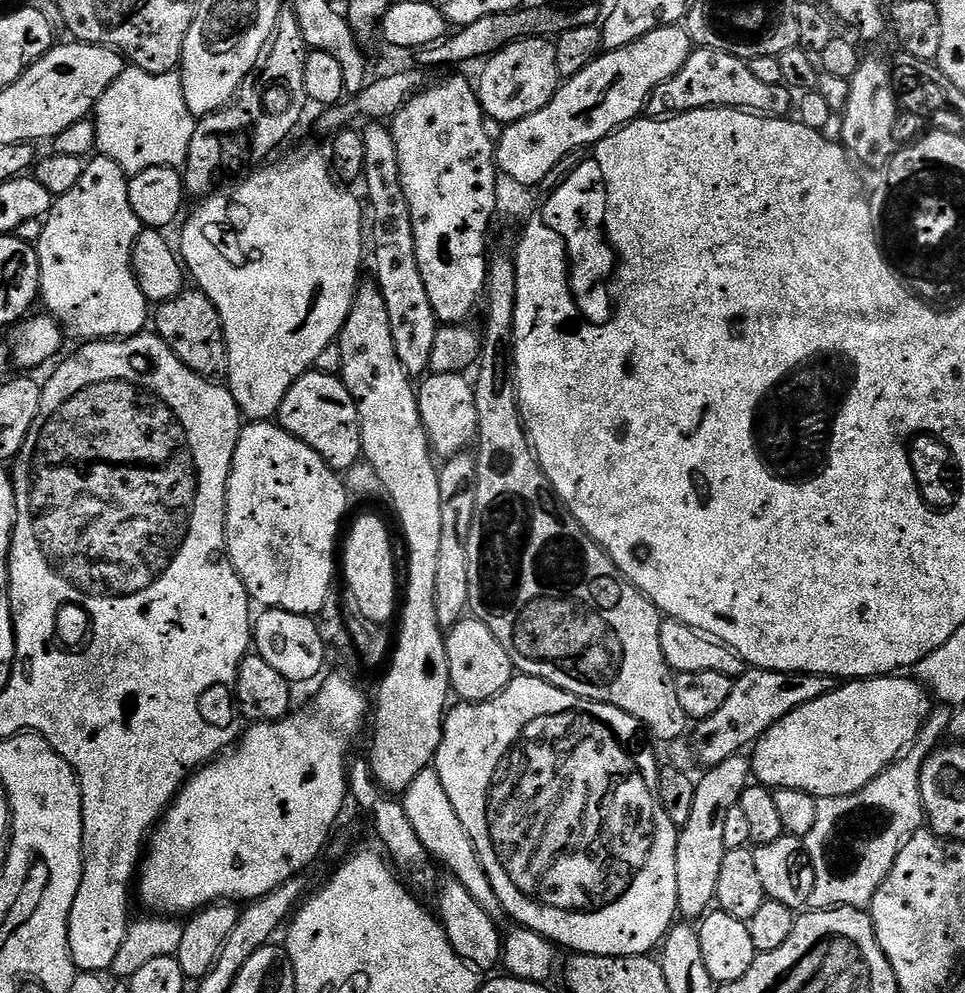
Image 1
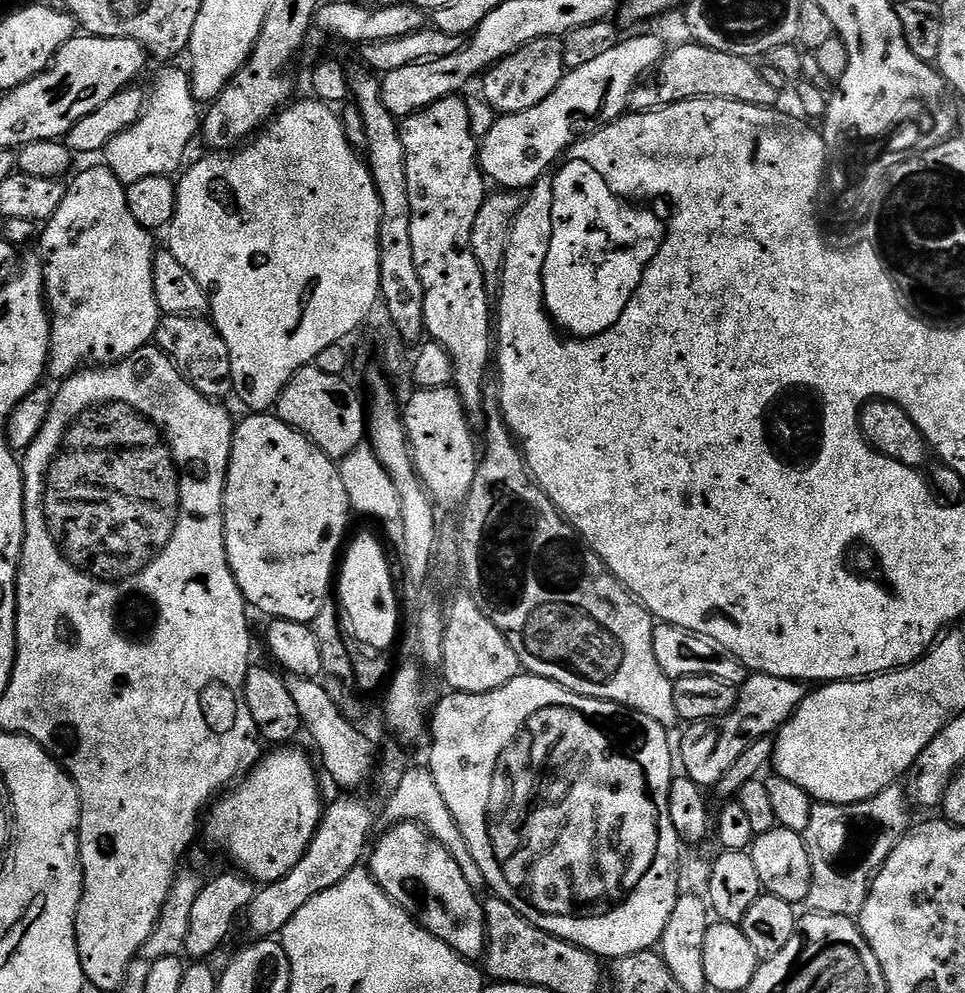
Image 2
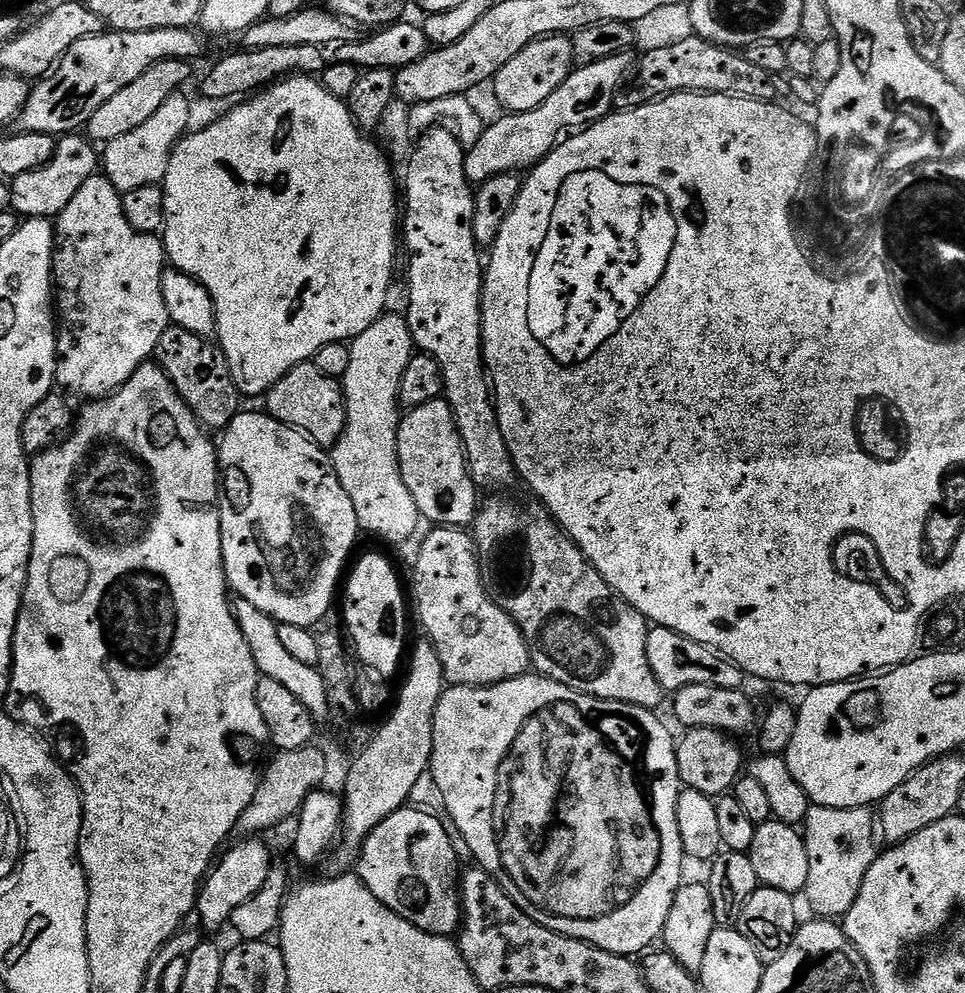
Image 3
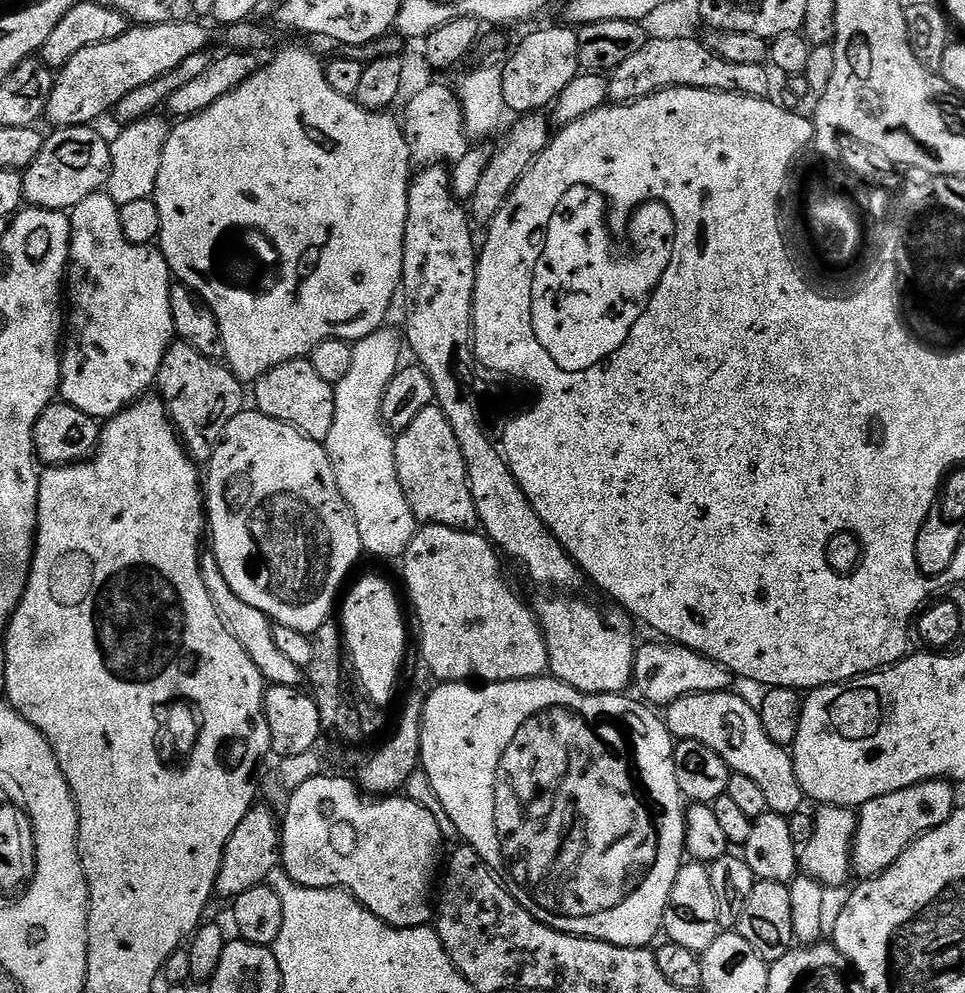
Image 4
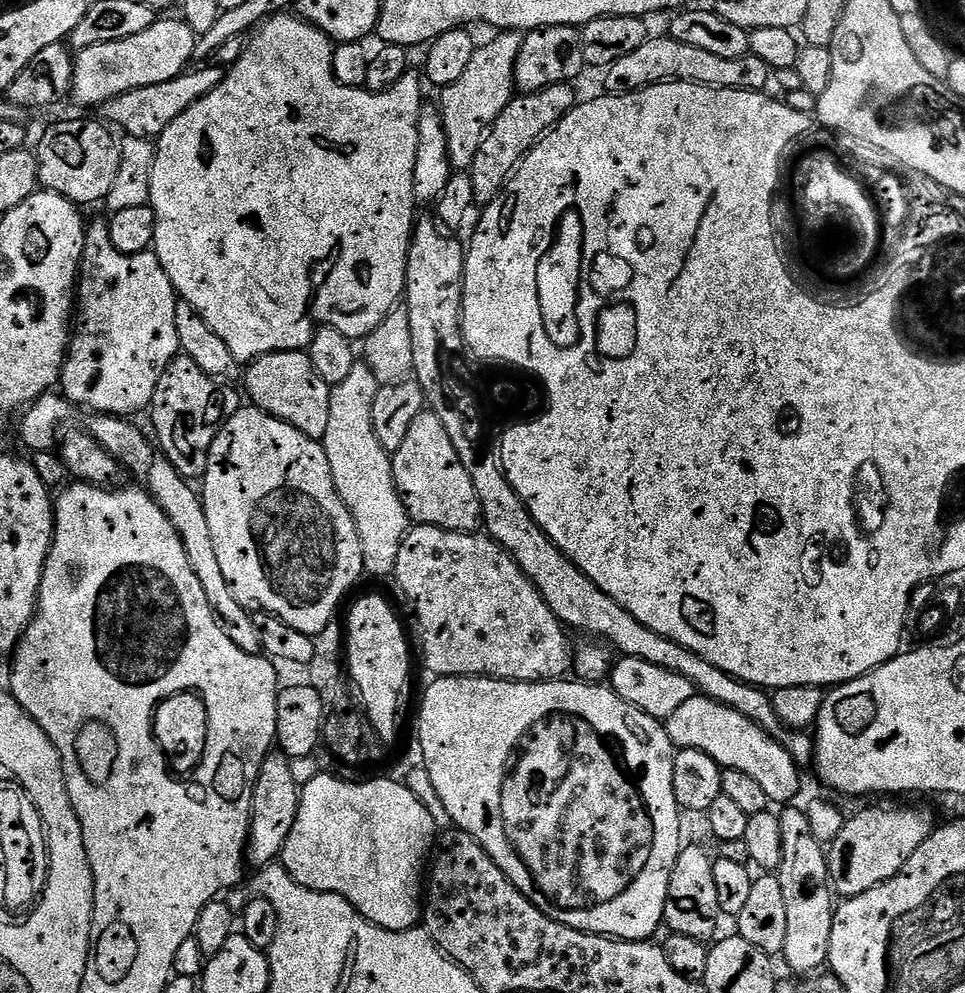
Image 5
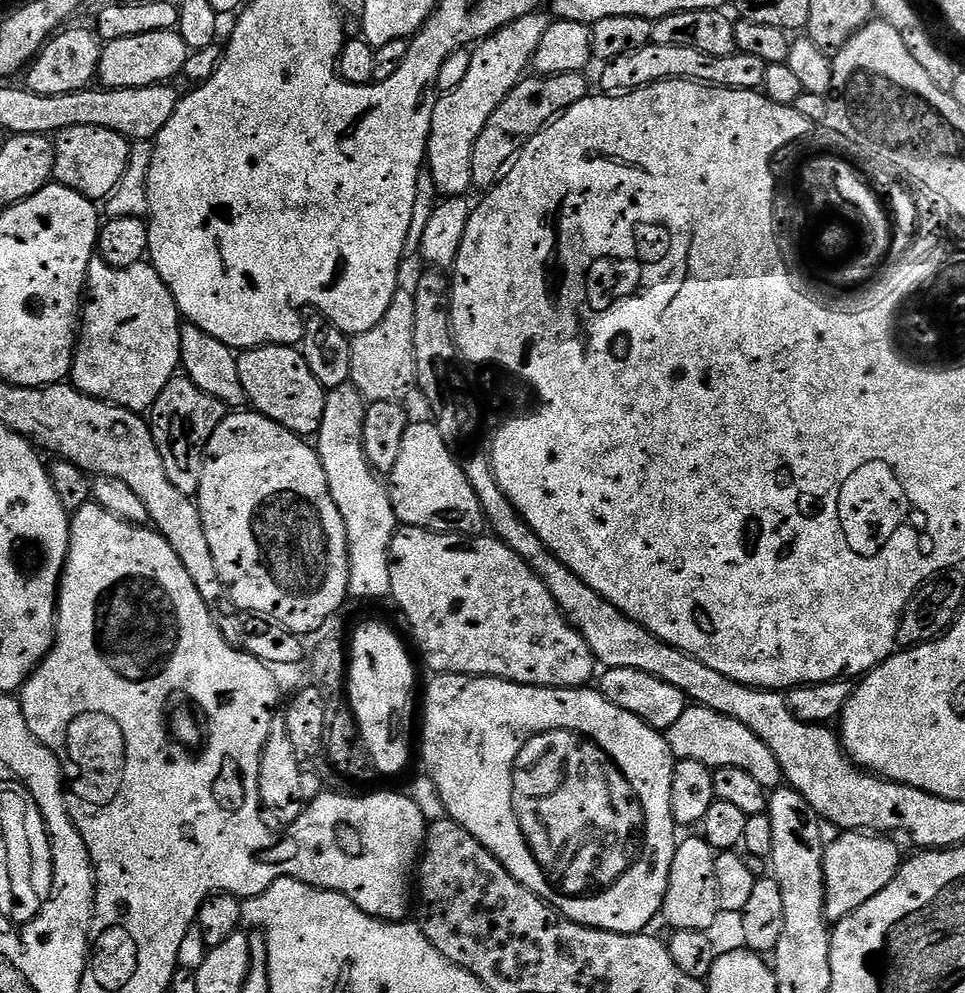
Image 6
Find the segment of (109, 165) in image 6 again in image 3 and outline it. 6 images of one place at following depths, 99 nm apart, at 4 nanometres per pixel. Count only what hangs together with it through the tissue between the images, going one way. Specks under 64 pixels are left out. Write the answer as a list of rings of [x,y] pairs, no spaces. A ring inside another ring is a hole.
[[[65,134],[59,137],[54,158],[46,166],[42,166],[38,170],[30,170],[30,174],[18,174],[11,177],[11,211],[21,218],[33,220],[58,217],[62,214],[62,210],[66,210],[70,198],[74,198],[74,194],[78,194],[79,188],[91,176],[97,175],[97,172],[98,152],[93,141],[80,134]]]

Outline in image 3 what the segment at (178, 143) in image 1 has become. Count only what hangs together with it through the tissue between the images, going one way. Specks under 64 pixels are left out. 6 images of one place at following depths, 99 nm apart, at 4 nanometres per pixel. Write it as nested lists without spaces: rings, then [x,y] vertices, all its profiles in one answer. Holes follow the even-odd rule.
[[[184,94],[166,98],[158,111],[138,126],[138,130],[130,130],[130,134],[122,134],[122,138],[114,138],[102,148],[102,172],[109,182],[122,194],[130,190],[138,190],[138,186],[151,184],[163,185],[166,178],[166,166],[170,166],[172,152],[176,143],[183,140],[189,131],[192,120],[192,108]]]

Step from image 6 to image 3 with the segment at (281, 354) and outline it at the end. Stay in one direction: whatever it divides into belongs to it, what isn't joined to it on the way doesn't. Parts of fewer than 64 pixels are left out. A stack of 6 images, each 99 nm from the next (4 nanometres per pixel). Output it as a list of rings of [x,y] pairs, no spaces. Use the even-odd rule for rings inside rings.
[[[315,362],[299,364],[279,380],[266,394],[266,411],[278,422],[310,437],[322,449],[331,450],[346,426],[346,402],[341,381],[318,370]]]

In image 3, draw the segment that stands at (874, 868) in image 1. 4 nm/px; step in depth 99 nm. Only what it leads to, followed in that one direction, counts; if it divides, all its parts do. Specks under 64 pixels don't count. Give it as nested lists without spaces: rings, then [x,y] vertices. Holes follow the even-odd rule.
[[[809,807],[808,817],[804,819],[802,825],[802,835],[804,845],[806,846],[806,858],[810,858],[810,875],[806,877],[806,886],[802,893],[803,899],[808,899],[808,904],[813,908],[815,915],[820,918],[843,918],[850,910],[850,906],[854,906],[854,898],[858,898],[858,890],[862,890],[862,882],[866,878],[866,870],[870,870],[870,866],[878,855],[878,847],[876,848],[876,840],[878,841],[878,824],[874,819],[873,813],[868,808],[817,808]]]

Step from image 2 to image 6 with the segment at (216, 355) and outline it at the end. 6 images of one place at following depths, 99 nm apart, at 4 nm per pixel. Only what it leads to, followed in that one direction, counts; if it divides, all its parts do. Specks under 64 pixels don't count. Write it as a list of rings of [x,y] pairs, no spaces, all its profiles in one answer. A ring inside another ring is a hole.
[[[183,374],[173,376],[170,382],[166,382],[166,390],[158,394],[150,410],[152,437],[158,446],[158,454],[162,454],[162,466],[166,466],[170,482],[182,490],[182,494],[195,497],[199,493],[204,458],[208,454],[207,444],[225,415],[224,403],[206,394],[206,390],[198,390],[192,379]]]

